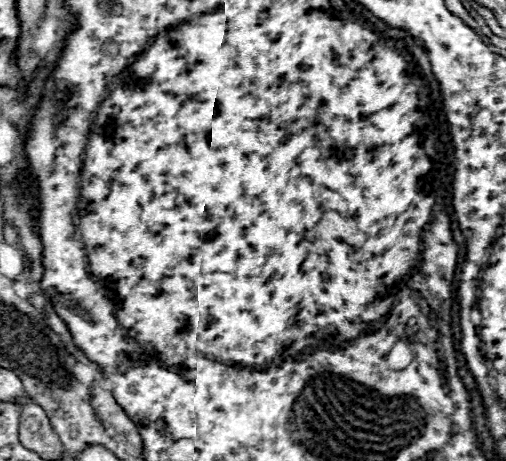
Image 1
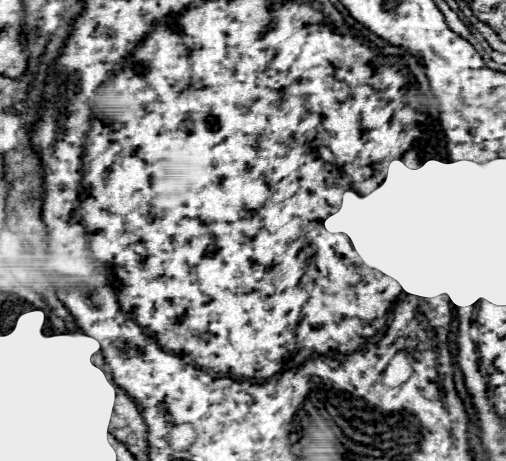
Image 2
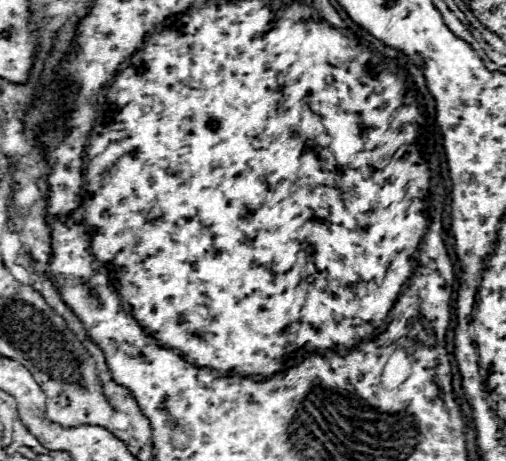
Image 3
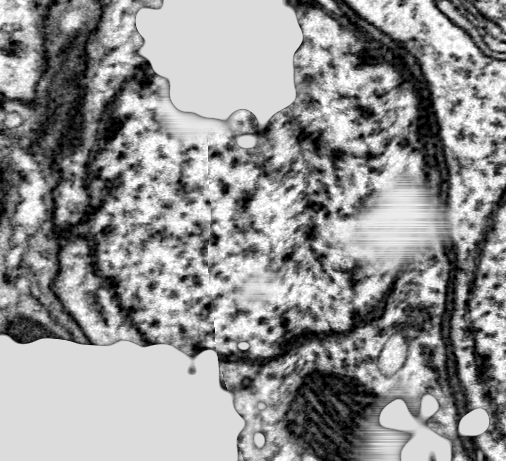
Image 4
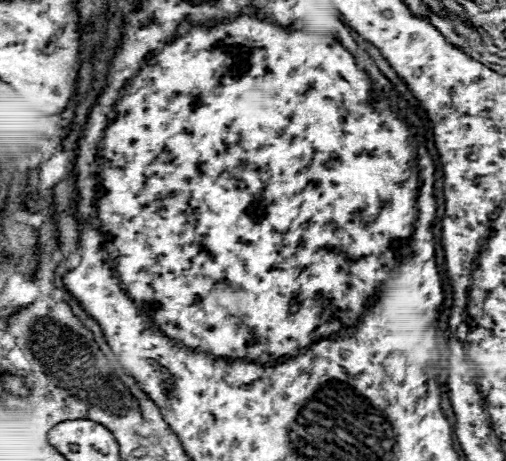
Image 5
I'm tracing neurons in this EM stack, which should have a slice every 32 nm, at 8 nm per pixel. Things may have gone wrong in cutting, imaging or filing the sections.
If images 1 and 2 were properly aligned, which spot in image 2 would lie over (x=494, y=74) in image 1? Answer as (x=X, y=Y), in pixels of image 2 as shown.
(x=494, y=89)

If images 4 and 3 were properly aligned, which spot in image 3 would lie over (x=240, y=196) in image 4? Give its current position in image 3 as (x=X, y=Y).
(x=243, y=210)

